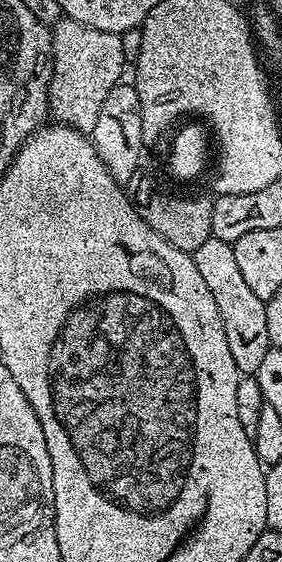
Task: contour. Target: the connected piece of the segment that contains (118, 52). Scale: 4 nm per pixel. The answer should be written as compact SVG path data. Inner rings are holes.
M62 18L52 25L51 35L53 37L53 73L49 83L49 111L60 123L91 134L95 130L95 122L99 122L99 110L103 110L103 98L111 94L116 84L122 83L121 71L127 68L121 37L115 32L91 30L91 26L83 26L68 18Z

